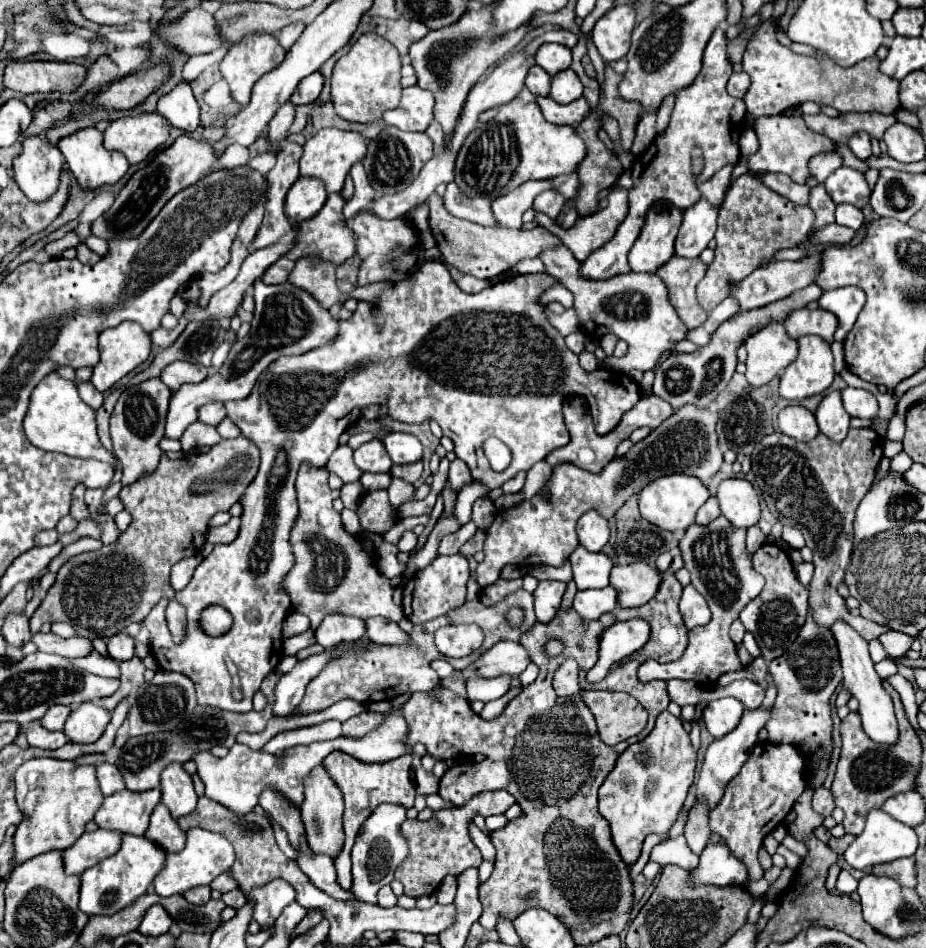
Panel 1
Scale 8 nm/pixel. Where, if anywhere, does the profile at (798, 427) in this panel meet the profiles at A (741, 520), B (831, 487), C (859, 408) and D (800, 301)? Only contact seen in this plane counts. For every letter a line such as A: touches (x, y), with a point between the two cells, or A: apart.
A: apart
B: touches (797, 439)
C: apart
D: apart

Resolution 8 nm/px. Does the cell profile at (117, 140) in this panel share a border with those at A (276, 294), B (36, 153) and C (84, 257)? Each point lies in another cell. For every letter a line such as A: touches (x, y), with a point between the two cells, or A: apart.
A: apart
B: apart
C: apart

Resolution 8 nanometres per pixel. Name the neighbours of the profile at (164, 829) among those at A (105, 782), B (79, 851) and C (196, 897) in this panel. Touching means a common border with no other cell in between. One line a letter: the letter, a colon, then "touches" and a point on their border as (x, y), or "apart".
A: apart
B: apart
C: apart

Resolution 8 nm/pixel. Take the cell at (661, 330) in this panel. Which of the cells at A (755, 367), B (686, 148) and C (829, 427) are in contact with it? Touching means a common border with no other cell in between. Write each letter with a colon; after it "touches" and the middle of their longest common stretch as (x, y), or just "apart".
A: apart
B: touches (599, 279)
C: apart

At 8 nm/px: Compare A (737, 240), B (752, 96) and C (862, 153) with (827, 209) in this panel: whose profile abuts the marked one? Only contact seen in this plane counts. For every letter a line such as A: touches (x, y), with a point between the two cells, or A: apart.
A: touches (814, 214)
B: apart
C: apart

